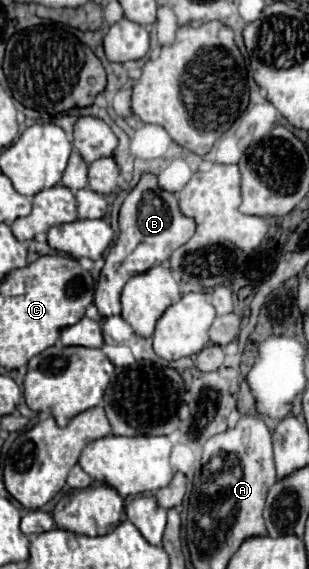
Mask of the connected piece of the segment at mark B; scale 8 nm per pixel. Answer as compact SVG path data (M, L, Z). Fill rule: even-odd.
M142 174L136 188L132 188L132 192L126 196L124 204L120 206L118 224L118 238L106 254L106 262L100 270L100 278L94 292L94 302L98 306L100 316L120 314L120 292L124 284L132 276L168 260L170 254L182 244L186 244L196 230L196 222L182 214L176 196L172 192L162 190L154 174Z

